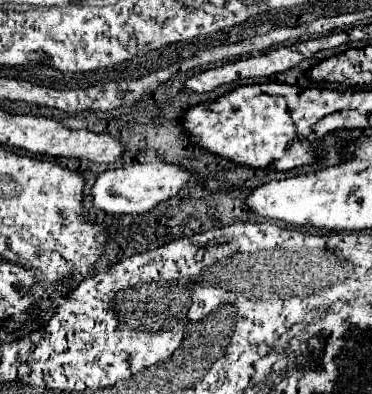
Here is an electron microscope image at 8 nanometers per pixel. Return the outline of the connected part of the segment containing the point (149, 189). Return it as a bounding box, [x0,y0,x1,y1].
[93,162,193,214]

